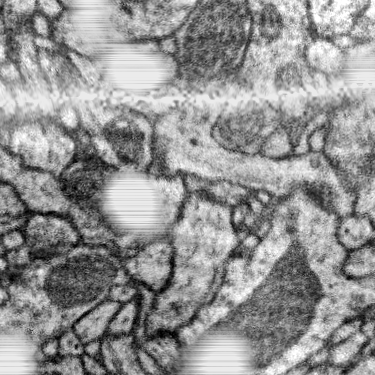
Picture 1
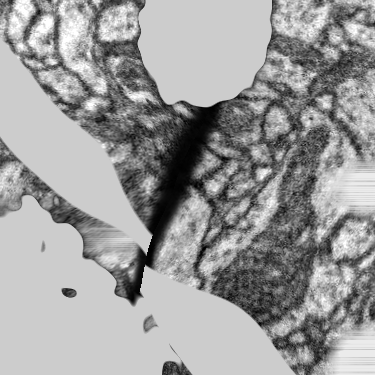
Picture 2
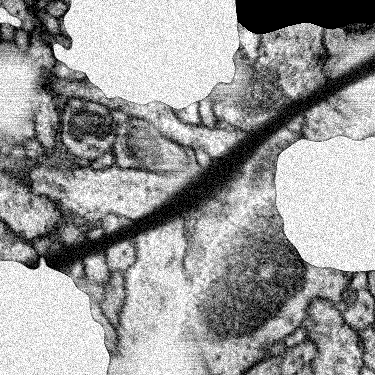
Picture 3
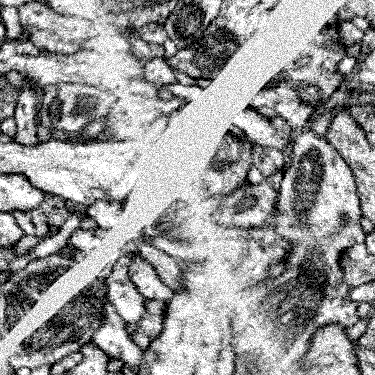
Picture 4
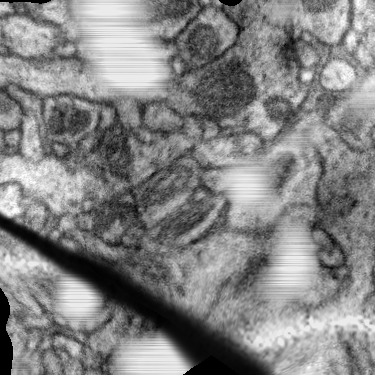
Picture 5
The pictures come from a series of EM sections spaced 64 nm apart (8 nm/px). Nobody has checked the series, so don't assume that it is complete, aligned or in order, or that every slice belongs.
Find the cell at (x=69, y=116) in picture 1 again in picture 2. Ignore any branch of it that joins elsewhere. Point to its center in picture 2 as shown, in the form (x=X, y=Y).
(x=99, y=104)

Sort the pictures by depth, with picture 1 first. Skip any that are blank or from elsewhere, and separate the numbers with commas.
1, 2, 3, 4, 5

